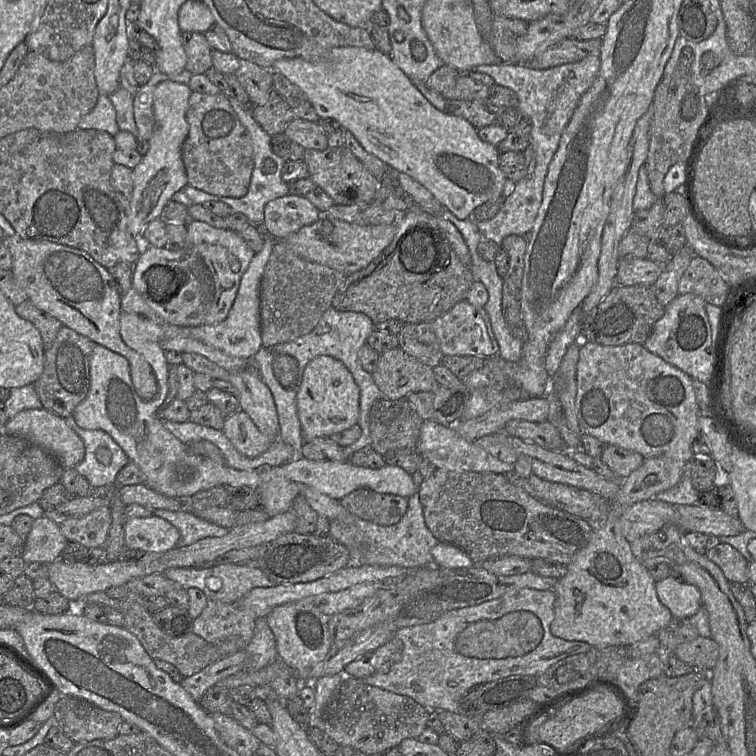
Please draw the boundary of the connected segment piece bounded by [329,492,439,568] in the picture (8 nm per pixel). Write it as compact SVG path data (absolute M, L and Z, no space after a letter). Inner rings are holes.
M418 492L408 498L407 512L394 525L382 526L357 516L354 518L354 524L331 520L329 536L350 550L352 564L401 566L405 568L439 566L434 562L431 554L432 548L439 543L439 540L435 538L425 523Z

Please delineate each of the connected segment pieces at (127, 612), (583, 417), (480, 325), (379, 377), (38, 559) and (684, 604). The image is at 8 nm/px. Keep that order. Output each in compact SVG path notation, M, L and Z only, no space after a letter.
M130 592L120 600L120 611L124 616L123 627L138 638L152 659L159 659L171 663L179 670L183 678L192 676L207 665L221 659L220 652L217 650L215 644L210 644L193 632L179 637L172 637L164 633L155 624L152 615L142 605L139 593Z
M581 341L577 364L577 418L584 433L608 445L641 454L644 459L666 456L689 463L693 459L692 442L699 435L699 406L692 378L648 351L643 344L606 346Z
M467 300L458 302L431 323L444 356L476 356L486 359L499 354L487 312L483 308L476 308Z
M400 347L381 353L377 366L371 373L383 398L398 400L414 392L434 392L439 386L433 368L408 355Z
M42 516L34 519L31 530L24 537L21 556L25 563L50 564L59 559L66 541L59 525Z
M670 575L656 582L656 592L674 618L690 618L703 607L700 590L680 577Z

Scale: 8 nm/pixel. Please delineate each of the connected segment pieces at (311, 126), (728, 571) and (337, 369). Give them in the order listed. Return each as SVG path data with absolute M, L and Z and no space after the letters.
M295 118L286 127L284 134L306 150L324 151L329 147L329 135L319 122Z
M720 542L706 556L721 568L729 582L749 583L748 561L730 544Z
M318 356L305 367L296 395L298 417L305 442L346 430L358 423L360 388L347 367L331 356Z

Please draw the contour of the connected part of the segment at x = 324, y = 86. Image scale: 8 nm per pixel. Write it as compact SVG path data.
M337 47L330 50L325 58L320 61L307 61L302 58L278 60L273 64L272 72L281 73L289 81L298 86L311 102L320 119L336 120L343 130L349 131L354 135L368 153L376 156L397 172L405 173L425 186L446 211L451 212L460 220L472 218L472 213L477 207L488 201L501 199L509 188L509 182L499 167L500 152L498 148L482 141L479 138L478 129L464 118L436 109L417 89L410 78L392 61L389 55L378 50L367 50L359 47Z

